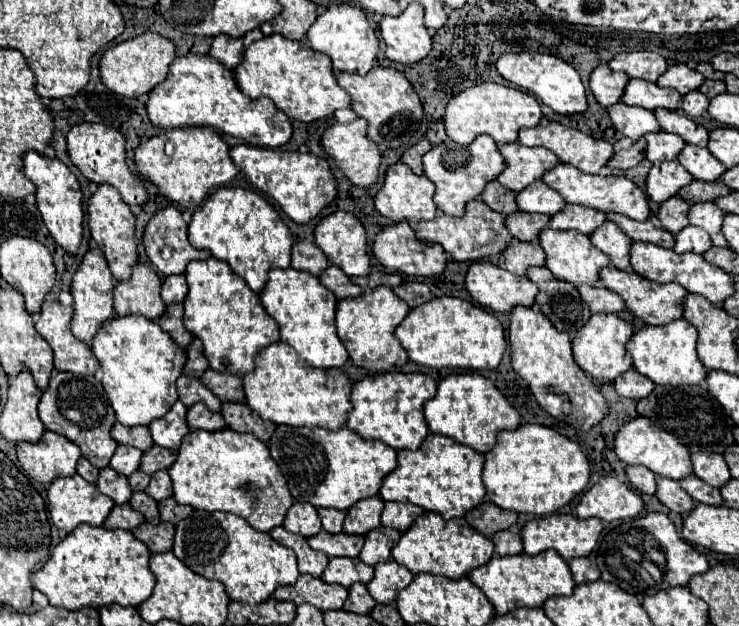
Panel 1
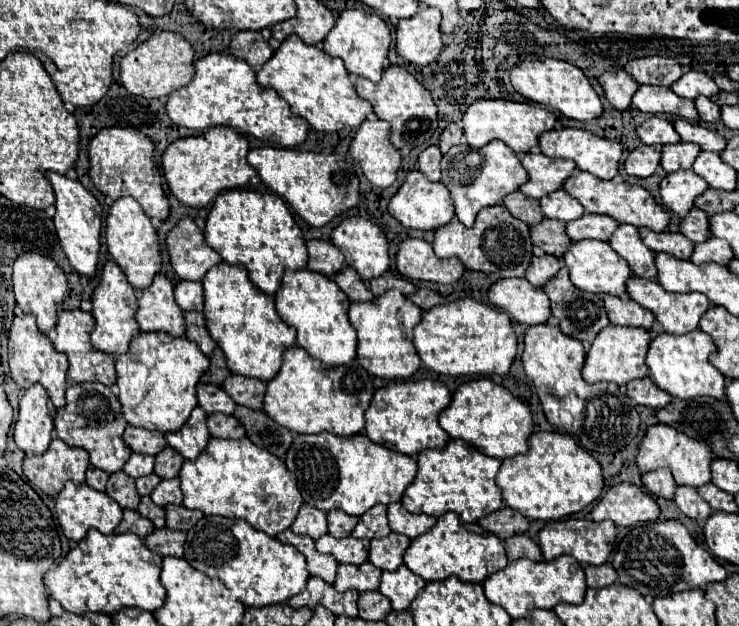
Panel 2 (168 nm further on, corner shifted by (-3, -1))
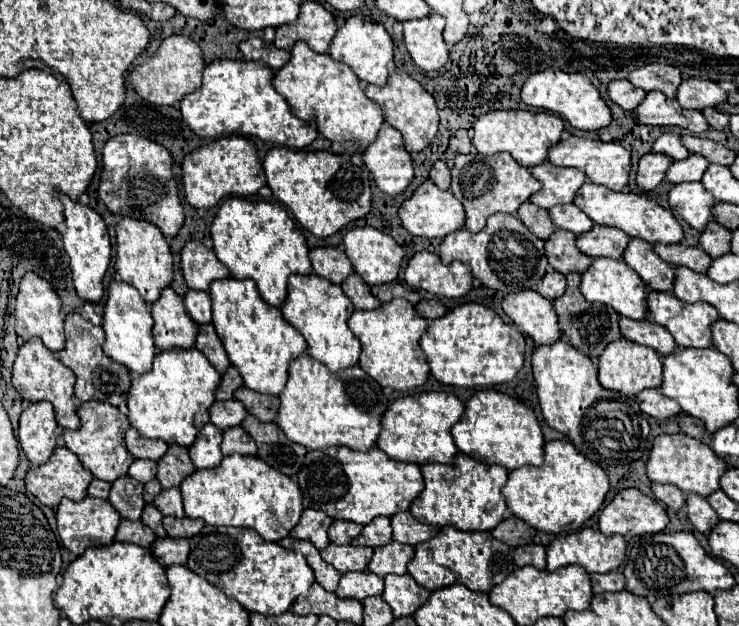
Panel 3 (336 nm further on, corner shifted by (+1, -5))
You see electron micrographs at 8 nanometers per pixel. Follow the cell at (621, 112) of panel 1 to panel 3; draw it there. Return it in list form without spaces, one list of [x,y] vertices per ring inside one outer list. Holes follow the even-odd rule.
[[[664,132],[660,138],[656,138],[654,144],[652,144],[652,152],[660,152],[660,154],[666,154],[666,156],[672,156],[674,160],[682,160],[684,156],[690,154],[682,146],[680,136],[674,134],[674,132]]]

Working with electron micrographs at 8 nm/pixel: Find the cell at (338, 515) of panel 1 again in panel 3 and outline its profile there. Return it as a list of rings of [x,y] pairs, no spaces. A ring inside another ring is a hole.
[[[332,520],[328,528],[328,536],[330,536],[330,542],[334,544],[350,544],[350,540],[358,536],[360,530],[362,530],[362,524],[348,522],[348,520]]]

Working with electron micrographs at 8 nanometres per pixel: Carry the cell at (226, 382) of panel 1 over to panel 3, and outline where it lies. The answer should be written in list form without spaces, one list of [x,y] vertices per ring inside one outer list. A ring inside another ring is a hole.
[[[242,386],[234,392],[234,398],[240,400],[246,406],[246,410],[250,414],[254,414],[258,420],[274,422],[274,416],[276,416],[276,410],[278,410],[278,396],[260,394],[260,392],[254,392],[254,390]]]

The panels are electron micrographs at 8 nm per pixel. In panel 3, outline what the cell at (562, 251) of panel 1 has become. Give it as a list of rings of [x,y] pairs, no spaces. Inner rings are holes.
[[[604,256],[592,258],[586,272],[580,274],[580,292],[586,300],[602,302],[626,318],[634,318],[634,320],[646,318],[648,290],[646,290],[642,278],[624,260],[614,260],[614,258],[604,258]]]

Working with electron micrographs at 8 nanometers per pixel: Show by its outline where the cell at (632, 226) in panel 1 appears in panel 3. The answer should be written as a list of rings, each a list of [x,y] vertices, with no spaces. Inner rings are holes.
[[[656,244],[654,252],[672,266],[688,266],[694,272],[706,272],[706,264],[710,264],[710,256],[702,252],[698,246],[686,244]]]

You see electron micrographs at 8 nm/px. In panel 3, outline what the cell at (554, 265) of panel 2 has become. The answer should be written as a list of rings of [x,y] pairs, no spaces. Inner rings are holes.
[[[546,272],[538,284],[538,292],[548,300],[562,296],[564,290],[566,290],[566,278],[560,272]]]

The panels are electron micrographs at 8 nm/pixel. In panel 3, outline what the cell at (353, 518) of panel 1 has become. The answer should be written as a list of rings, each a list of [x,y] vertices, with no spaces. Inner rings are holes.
[[[378,516],[374,518],[370,524],[366,524],[362,528],[362,532],[354,538],[352,544],[362,544],[362,546],[384,546],[392,540],[392,528],[390,528],[390,518],[386,516]]]

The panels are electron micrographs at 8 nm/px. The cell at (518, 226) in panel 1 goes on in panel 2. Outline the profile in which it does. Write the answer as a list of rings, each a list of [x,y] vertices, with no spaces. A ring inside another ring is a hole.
[[[544,218],[540,224],[530,228],[530,234],[536,248],[558,258],[562,258],[566,254],[566,248],[570,248],[572,244],[572,240],[566,234],[566,224],[560,220]]]

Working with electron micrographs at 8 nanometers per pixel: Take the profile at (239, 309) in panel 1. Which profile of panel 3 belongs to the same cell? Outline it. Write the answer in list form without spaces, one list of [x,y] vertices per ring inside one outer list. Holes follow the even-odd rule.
[[[232,276],[214,280],[208,294],[212,298],[212,324],[232,366],[240,372],[244,386],[278,396],[286,384],[288,364],[306,350],[304,336],[282,318],[280,308],[262,300],[254,280],[238,280]]]

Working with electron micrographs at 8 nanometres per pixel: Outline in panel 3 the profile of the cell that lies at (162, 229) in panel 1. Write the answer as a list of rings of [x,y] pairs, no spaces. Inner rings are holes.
[[[190,240],[184,244],[182,252],[182,274],[188,288],[208,290],[208,284],[218,278],[228,278],[226,266],[216,258],[216,254],[202,242]]]

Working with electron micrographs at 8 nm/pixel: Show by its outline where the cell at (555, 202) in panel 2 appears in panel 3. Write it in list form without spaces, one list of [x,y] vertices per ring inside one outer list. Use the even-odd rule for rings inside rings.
[[[558,204],[558,206],[550,208],[548,212],[550,212],[550,218],[556,228],[564,228],[574,234],[586,232],[594,226],[594,222],[574,204]]]

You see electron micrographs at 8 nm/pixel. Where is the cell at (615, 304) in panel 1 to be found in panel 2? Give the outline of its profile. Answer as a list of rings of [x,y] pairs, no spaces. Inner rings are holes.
[[[602,296],[604,306],[608,310],[608,318],[616,326],[638,326],[644,330],[650,330],[652,324],[656,322],[654,314],[634,300],[624,300],[624,298],[614,298],[614,296]]]

